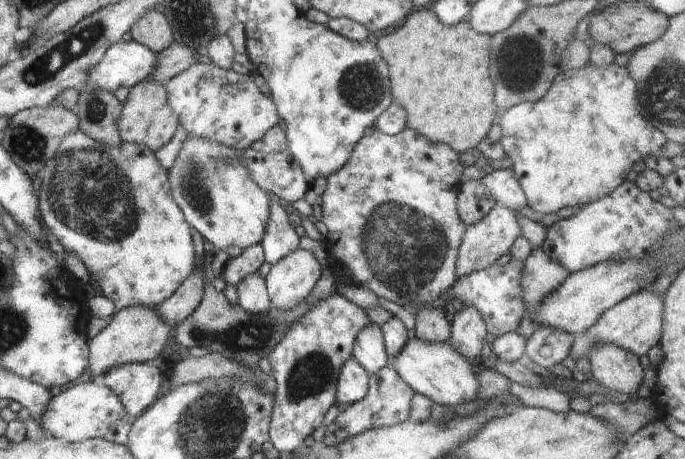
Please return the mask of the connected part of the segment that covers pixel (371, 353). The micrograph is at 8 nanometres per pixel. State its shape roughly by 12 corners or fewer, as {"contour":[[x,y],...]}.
{"contour":[[368,323],[353,357],[371,375],[388,364],[380,325]]}

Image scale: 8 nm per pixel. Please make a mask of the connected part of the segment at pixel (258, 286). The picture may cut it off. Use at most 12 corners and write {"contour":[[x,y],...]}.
{"contour":[[245,276],[236,288],[237,303],[261,315],[272,307],[265,278]]}

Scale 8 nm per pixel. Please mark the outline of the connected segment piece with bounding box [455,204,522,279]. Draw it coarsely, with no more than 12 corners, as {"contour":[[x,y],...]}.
{"contour":[[494,206],[465,227],[456,278],[483,271],[522,235],[516,212]]}

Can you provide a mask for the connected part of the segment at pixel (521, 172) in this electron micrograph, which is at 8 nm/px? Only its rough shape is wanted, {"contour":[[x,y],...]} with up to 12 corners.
{"contour":[[616,63],[500,112],[527,206],[583,207],[668,141]]}

